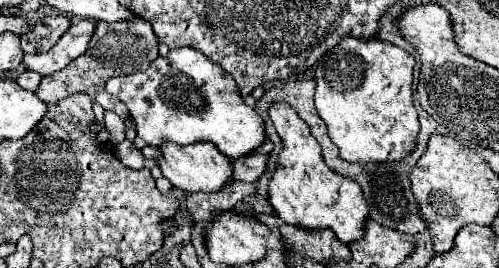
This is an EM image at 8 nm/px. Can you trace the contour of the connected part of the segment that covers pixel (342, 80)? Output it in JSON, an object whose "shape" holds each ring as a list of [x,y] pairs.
{"shape":[[[343,39],[337,47],[325,53],[315,71],[317,73],[315,105],[319,117],[327,125],[331,141],[339,147],[341,159],[349,163],[383,163],[383,161],[401,161],[409,153],[413,153],[419,135],[419,119],[411,101],[413,65],[415,65],[413,55],[381,39],[373,41]]]}

